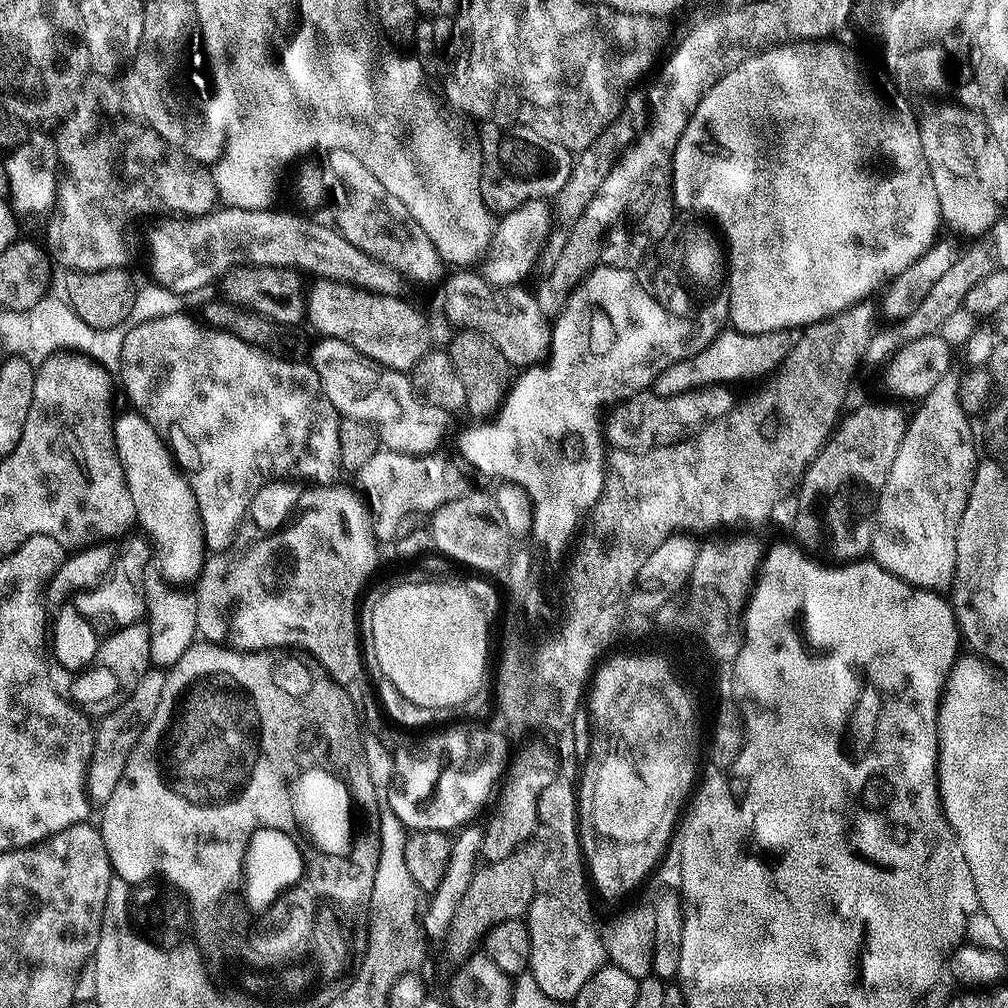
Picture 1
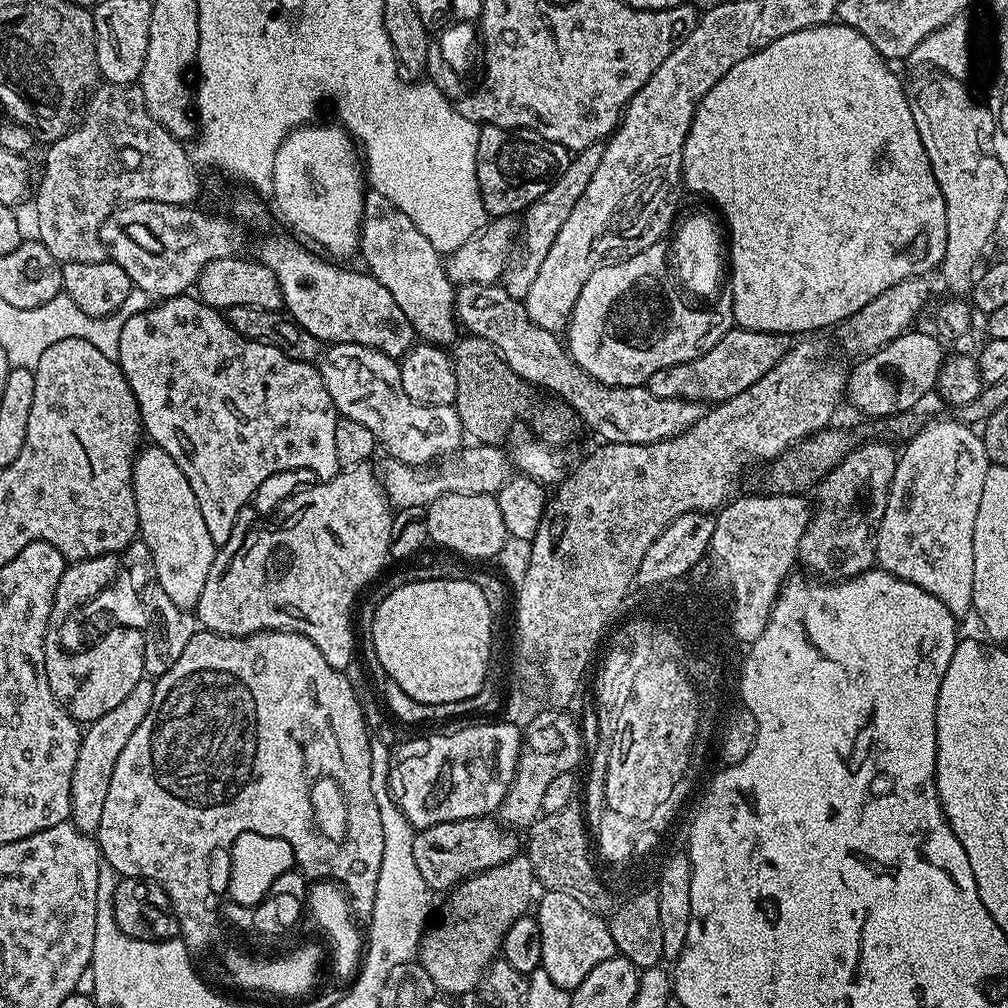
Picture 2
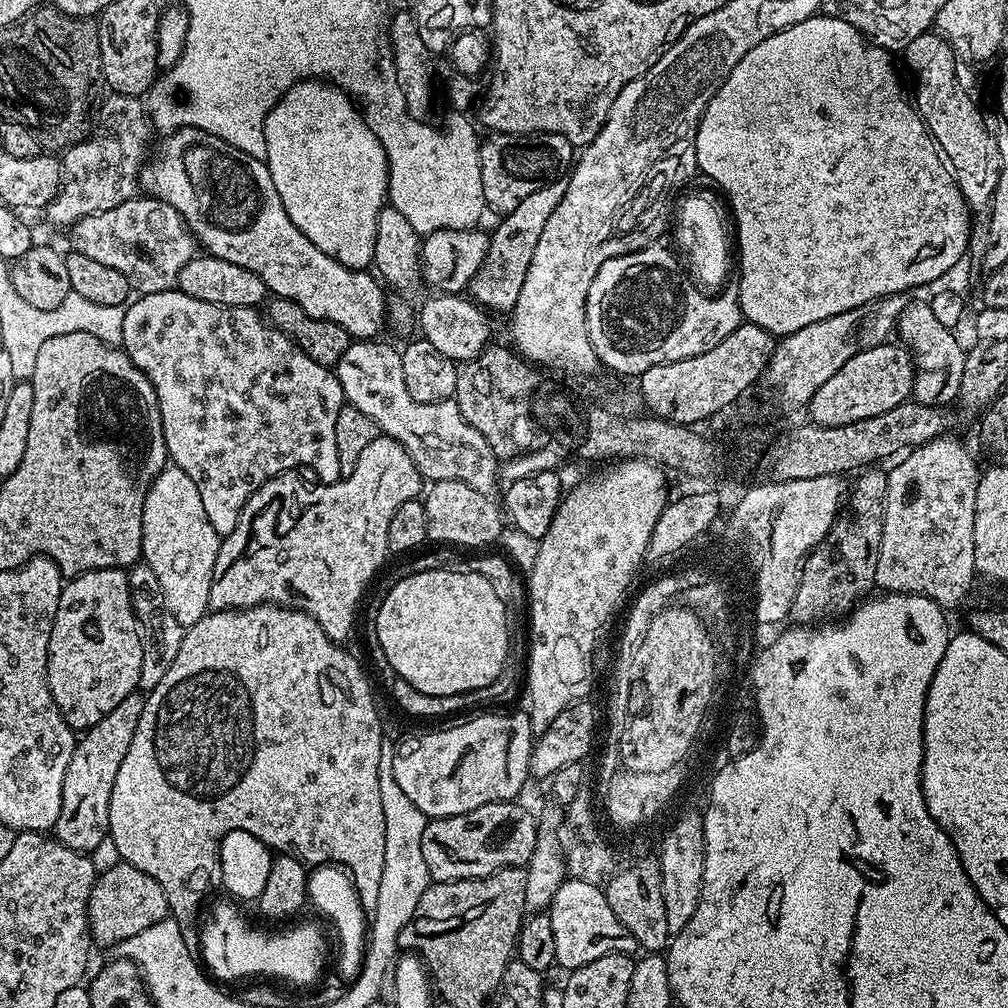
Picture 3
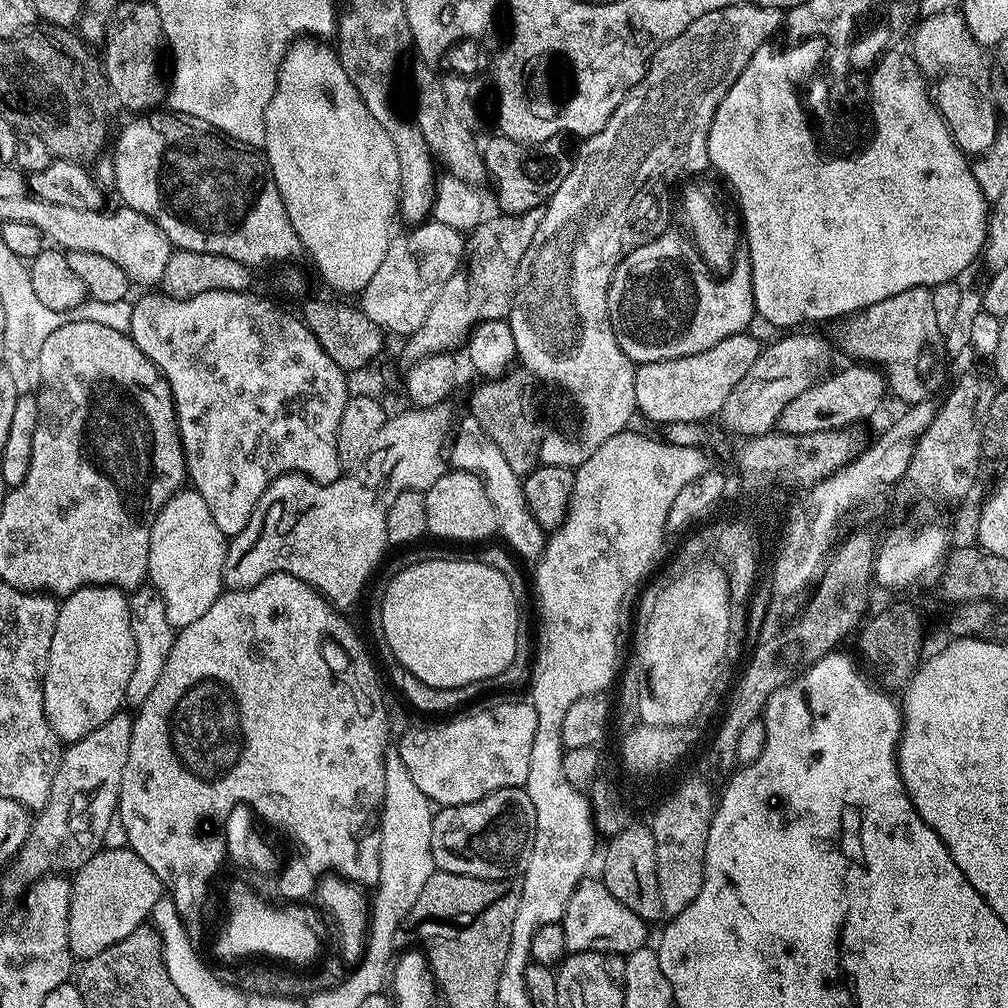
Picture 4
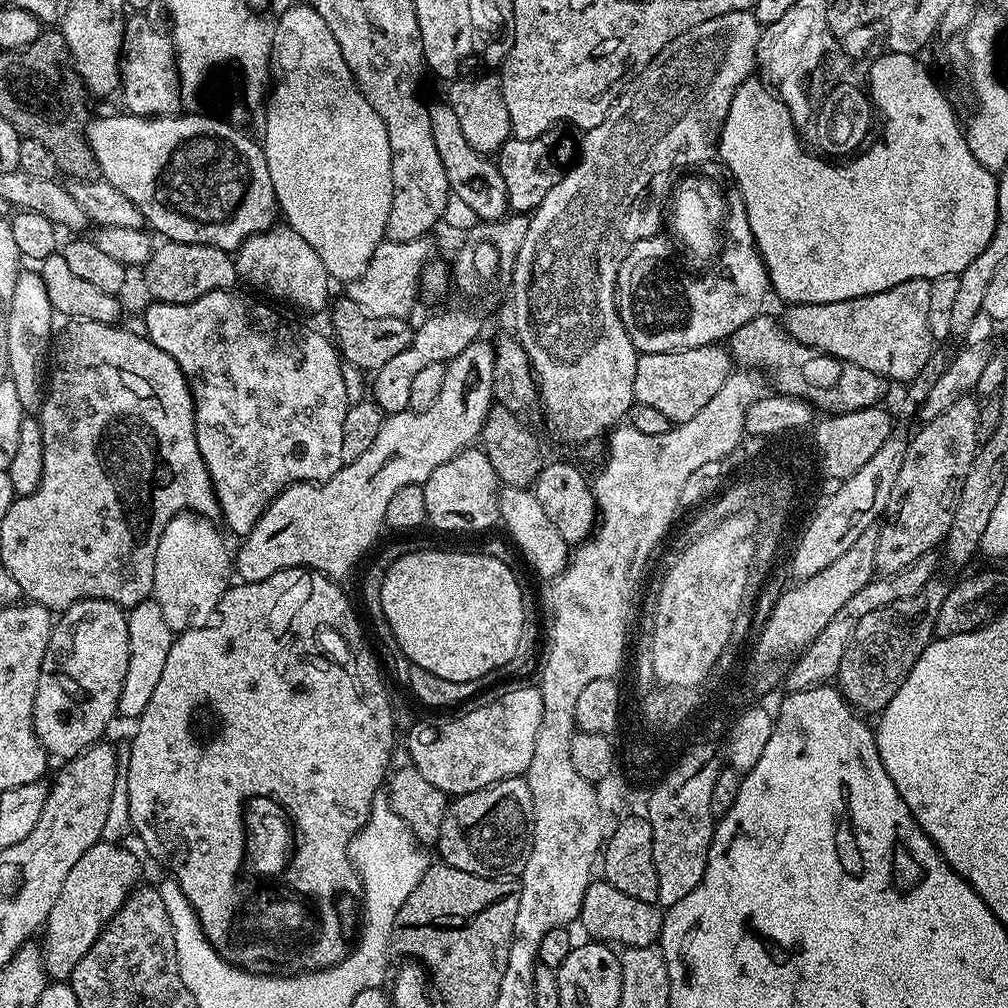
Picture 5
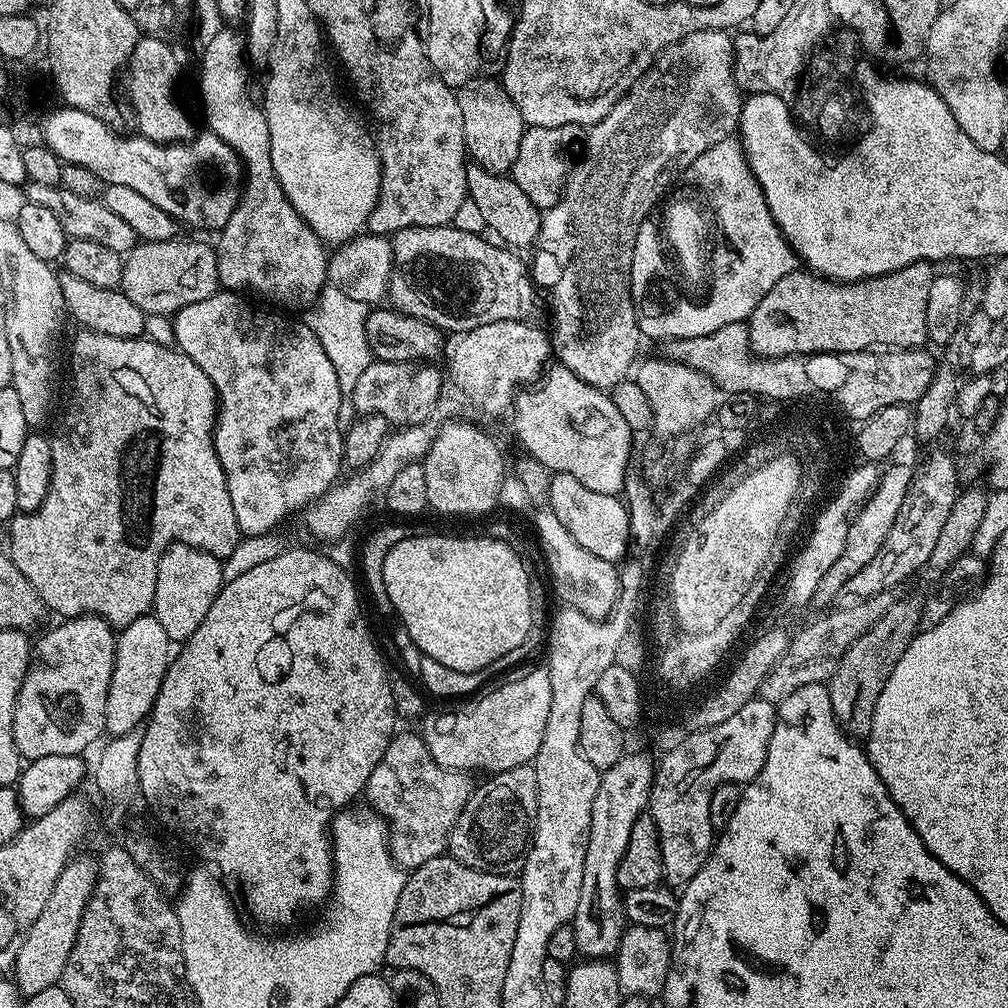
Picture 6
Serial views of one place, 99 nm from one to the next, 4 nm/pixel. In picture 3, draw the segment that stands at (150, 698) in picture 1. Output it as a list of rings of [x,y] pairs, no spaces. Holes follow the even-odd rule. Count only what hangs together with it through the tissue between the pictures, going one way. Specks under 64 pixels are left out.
[[[133,694],[122,698],[102,722],[87,729],[77,739],[76,749],[70,758],[70,766],[66,766],[66,778],[62,782],[62,810],[58,814],[58,822],[54,829],[55,839],[60,840],[76,852],[95,853],[100,843],[105,843],[108,836],[108,819],[110,818],[110,794],[114,790],[114,778],[118,778],[118,766],[122,766],[122,758],[126,758],[126,750],[130,750],[130,742],[134,738],[134,730],[138,730],[138,718],[142,718],[145,697]]]

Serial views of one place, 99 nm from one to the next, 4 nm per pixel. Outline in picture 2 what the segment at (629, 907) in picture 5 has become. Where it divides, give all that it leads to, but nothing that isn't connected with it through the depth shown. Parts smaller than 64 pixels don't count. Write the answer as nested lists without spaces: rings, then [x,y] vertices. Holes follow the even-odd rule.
[[[548,890],[543,895],[534,908],[538,930],[542,930],[540,967],[550,974],[558,986],[571,990],[579,986],[582,978],[586,978],[586,974],[590,974],[598,962],[606,962],[606,958],[617,955],[616,943],[608,929],[609,921],[575,892]]]

